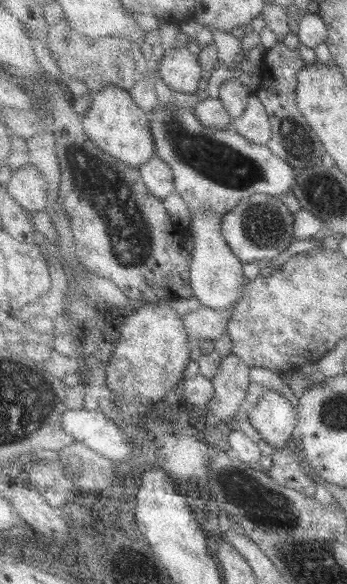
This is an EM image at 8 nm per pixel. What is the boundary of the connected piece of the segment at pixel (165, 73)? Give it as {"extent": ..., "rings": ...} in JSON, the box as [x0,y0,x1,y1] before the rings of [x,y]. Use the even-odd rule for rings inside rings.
{"extent":[161,47,205,94],"rings":[[[188,47],[167,49],[161,61],[162,78],[180,92],[194,94],[205,87],[203,64],[200,55],[190,52]]]}

